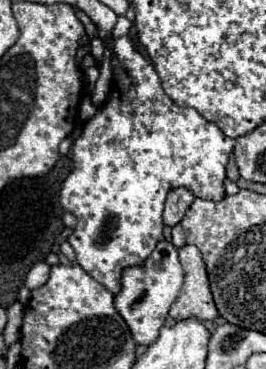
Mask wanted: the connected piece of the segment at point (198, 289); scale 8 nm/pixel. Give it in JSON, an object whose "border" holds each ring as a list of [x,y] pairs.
{"border":[[[185,245],[179,249],[179,261],[185,271],[185,283],[181,287],[181,295],[171,305],[169,315],[175,321],[197,317],[201,321],[215,319],[217,309],[209,291],[209,281],[205,273],[205,265],[201,259],[201,253],[195,245]]]}

